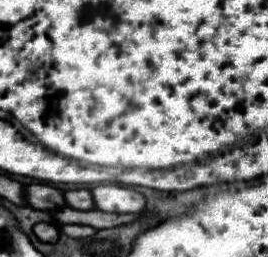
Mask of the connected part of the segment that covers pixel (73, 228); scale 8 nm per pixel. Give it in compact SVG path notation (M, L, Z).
M63 224L61 232L67 234L67 236L71 236L71 238L87 238L87 236L95 234L95 228L81 226L81 224Z

